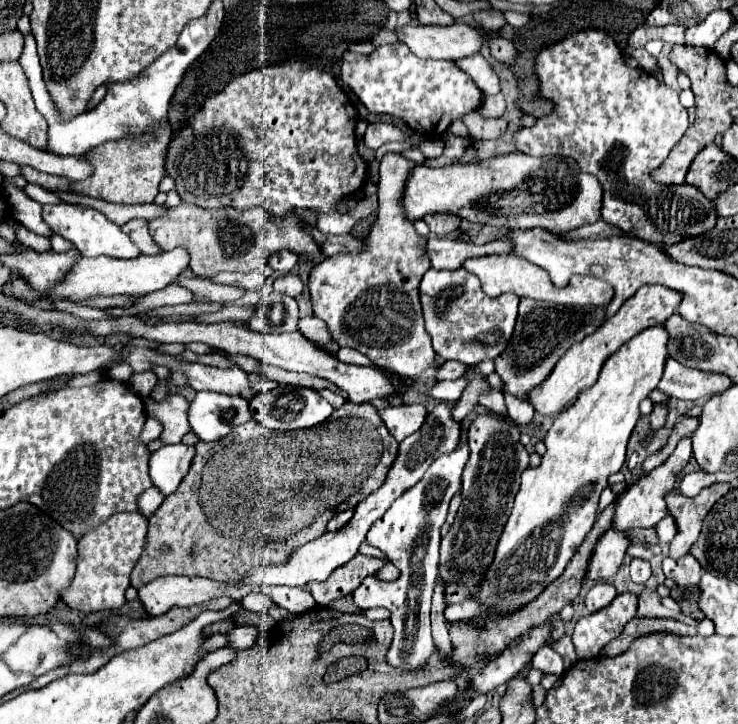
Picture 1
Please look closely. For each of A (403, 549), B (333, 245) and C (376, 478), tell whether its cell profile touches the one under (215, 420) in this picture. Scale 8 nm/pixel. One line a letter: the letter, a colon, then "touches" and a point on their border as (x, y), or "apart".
A: apart
B: apart
C: touches (226, 434)

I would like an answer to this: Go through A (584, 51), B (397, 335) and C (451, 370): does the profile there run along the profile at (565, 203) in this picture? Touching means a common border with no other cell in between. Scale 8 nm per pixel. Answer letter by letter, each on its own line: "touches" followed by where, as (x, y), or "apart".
A: touches (581, 170)
B: touches (403, 195)
C: apart

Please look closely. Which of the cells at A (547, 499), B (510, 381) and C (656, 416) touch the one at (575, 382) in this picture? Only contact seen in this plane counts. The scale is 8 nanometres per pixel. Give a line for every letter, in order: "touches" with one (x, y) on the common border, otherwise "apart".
A: touches (603, 364)
B: touches (561, 357)
C: apart

